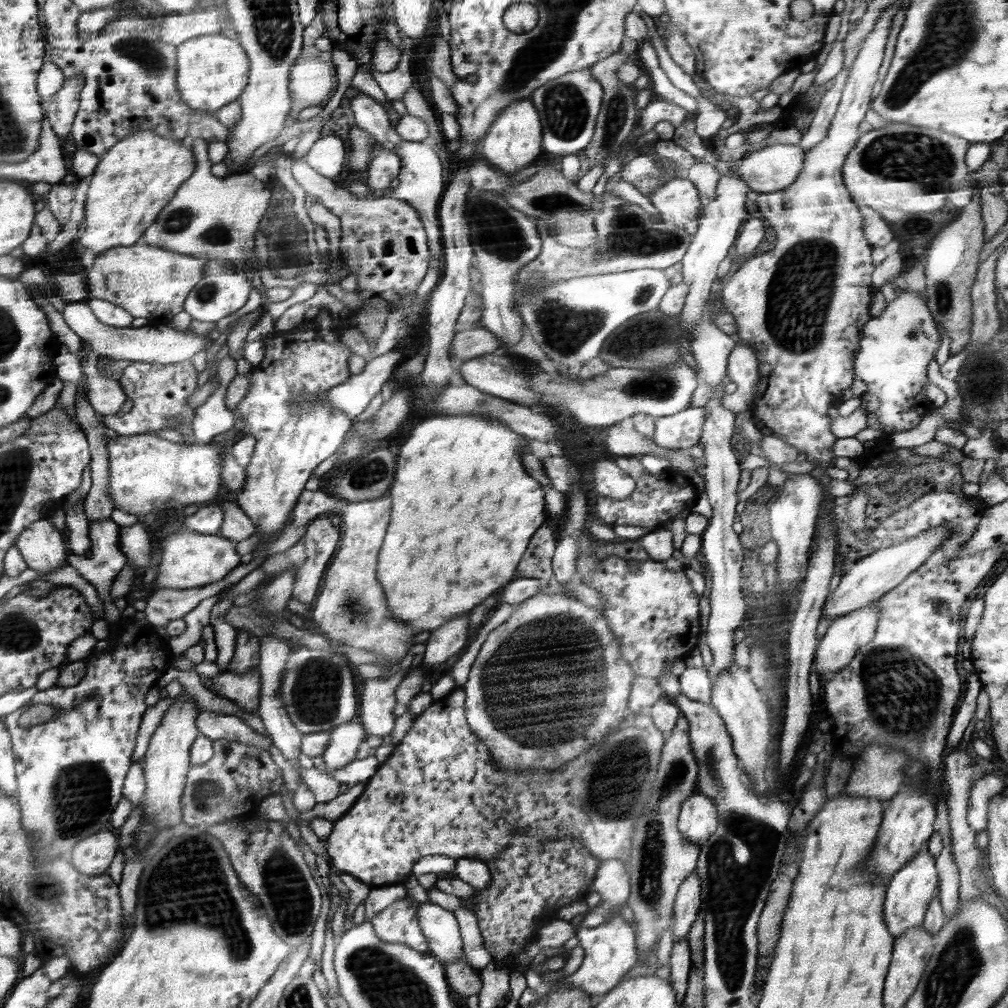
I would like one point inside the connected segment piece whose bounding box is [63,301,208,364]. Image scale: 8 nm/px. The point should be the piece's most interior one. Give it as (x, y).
(153, 343)

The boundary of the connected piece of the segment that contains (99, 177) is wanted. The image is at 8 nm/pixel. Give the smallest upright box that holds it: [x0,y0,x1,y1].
[79,130,196,256]

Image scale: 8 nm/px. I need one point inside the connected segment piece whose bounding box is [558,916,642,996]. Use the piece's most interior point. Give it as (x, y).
(610, 952)

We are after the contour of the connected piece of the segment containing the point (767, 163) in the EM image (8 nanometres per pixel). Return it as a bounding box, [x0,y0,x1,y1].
[713,144,806,193]

